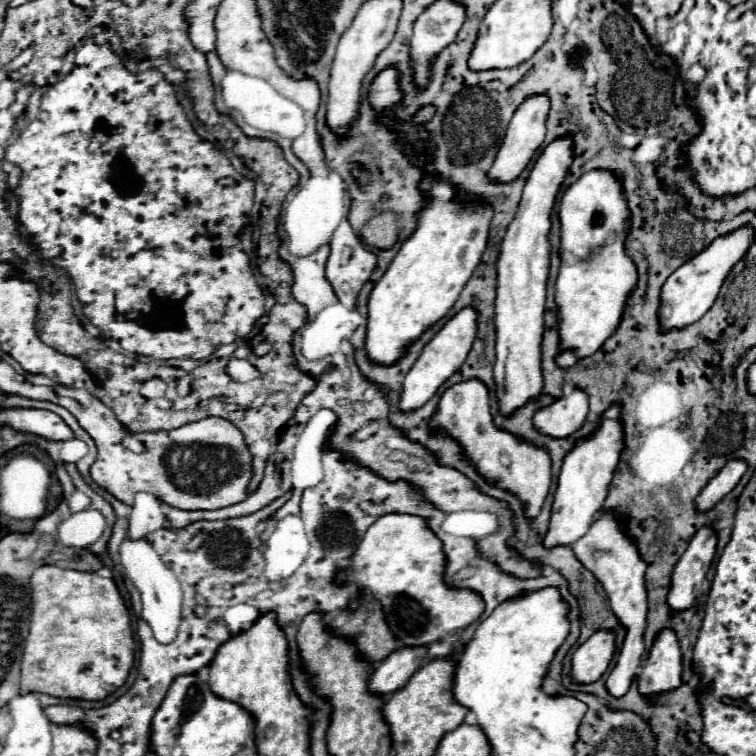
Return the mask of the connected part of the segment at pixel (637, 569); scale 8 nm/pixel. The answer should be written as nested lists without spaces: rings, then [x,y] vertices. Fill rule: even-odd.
[[[600,511],[588,533],[584,537],[580,537],[576,543],[572,543],[572,551],[578,557],[578,561],[592,571],[592,575],[602,583],[612,611],[614,615],[620,619],[620,623],[626,627],[626,641],[622,645],[622,651],[618,655],[618,661],[614,665],[614,669],[610,671],[608,679],[606,679],[606,687],[610,691],[610,695],[614,697],[622,697],[632,679],[638,673],[640,667],[640,657],[644,653],[644,641],[642,641],[642,633],[646,627],[646,587],[644,587],[644,573],[646,573],[646,563],[638,551],[638,543],[634,537],[630,537],[628,529],[628,521],[630,517],[624,513],[614,513],[614,511]]]

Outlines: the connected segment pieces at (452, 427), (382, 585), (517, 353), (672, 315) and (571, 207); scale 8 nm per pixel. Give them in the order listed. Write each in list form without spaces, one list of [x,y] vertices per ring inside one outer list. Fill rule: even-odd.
[[[468,379],[448,387],[438,403],[432,425],[446,429],[454,439],[460,439],[478,473],[486,475],[490,481],[496,481],[500,487],[516,493],[526,503],[528,517],[536,517],[540,513],[540,507],[552,483],[550,455],[546,447],[496,427],[490,413],[488,387],[480,379]]]
[[[386,513],[368,527],[364,539],[360,541],[356,553],[352,555],[352,567],[356,571],[356,585],[364,591],[370,591],[376,597],[386,613],[386,621],[392,633],[400,639],[402,645],[428,645],[440,641],[454,629],[464,629],[474,623],[484,611],[484,599],[478,591],[466,587],[454,587],[444,581],[448,557],[444,553],[442,541],[430,529],[428,519],[410,513]]]
[[[562,135],[550,141],[534,163],[524,187],[514,221],[500,243],[498,259],[498,291],[496,291],[496,365],[494,379],[498,385],[498,403],[504,415],[518,409],[530,399],[536,399],[542,389],[540,349],[544,333],[544,303],[546,281],[550,269],[550,215],[556,203],[558,189],[574,161],[574,137]]]
[[[744,225],[740,229],[734,229],[726,235],[716,237],[696,257],[692,257],[682,267],[678,267],[662,287],[662,297],[660,297],[662,299],[662,303],[660,303],[662,329],[672,329],[672,327],[680,329],[680,327],[686,327],[686,325],[698,321],[714,305],[724,279],[728,277],[732,267],[740,259],[744,259],[752,241],[754,241],[754,229],[750,225]]]
[[[594,169],[584,173],[568,187],[560,203],[560,273],[556,279],[556,303],[560,307],[560,339],[562,353],[556,357],[560,367],[572,367],[578,359],[596,353],[620,327],[628,297],[638,285],[638,267],[626,253],[624,241],[628,237],[632,211],[624,197],[624,185],[614,171]]]

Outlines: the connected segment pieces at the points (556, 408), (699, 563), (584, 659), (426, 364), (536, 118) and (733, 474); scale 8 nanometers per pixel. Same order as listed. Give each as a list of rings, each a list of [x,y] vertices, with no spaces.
[[[574,387],[566,395],[560,395],[546,407],[538,407],[534,413],[534,427],[552,437],[566,437],[582,427],[588,413],[588,395],[584,389]]]
[[[702,525],[696,531],[672,573],[672,589],[668,593],[668,605],[672,609],[688,609],[696,603],[702,581],[716,553],[716,543],[718,537],[712,525]]]
[[[600,629],[572,655],[572,677],[576,683],[592,683],[600,679],[614,657],[616,631]]]
[[[468,305],[462,307],[422,349],[420,357],[416,359],[416,363],[412,365],[412,369],[408,371],[406,379],[404,379],[404,393],[400,399],[400,409],[402,411],[410,411],[410,409],[418,409],[422,407],[436,391],[438,387],[456,371],[460,369],[460,365],[464,363],[472,341],[476,339],[476,331],[478,331],[478,309]]]
[[[534,93],[524,99],[524,103],[514,111],[514,117],[506,129],[506,137],[504,137],[502,147],[496,155],[496,161],[490,169],[490,179],[504,183],[504,181],[516,179],[516,175],[520,175],[524,171],[524,167],[528,165],[528,161],[534,157],[534,153],[538,151],[538,147],[544,141],[544,127],[546,127],[548,111],[550,111],[550,97],[548,95]]]
[[[730,459],[698,495],[696,505],[700,507],[700,511],[708,511],[708,507],[714,507],[724,495],[728,495],[736,487],[740,477],[746,473],[746,469],[748,463],[744,459]]]

